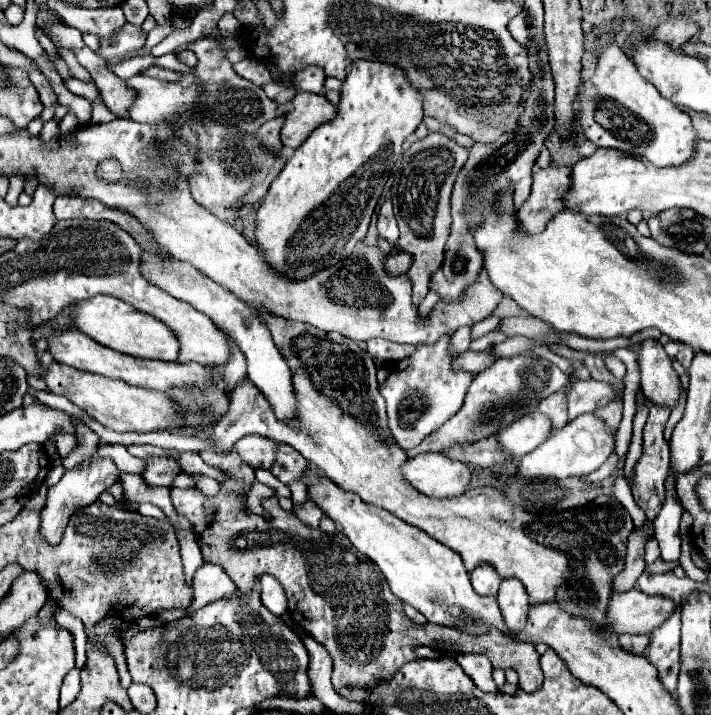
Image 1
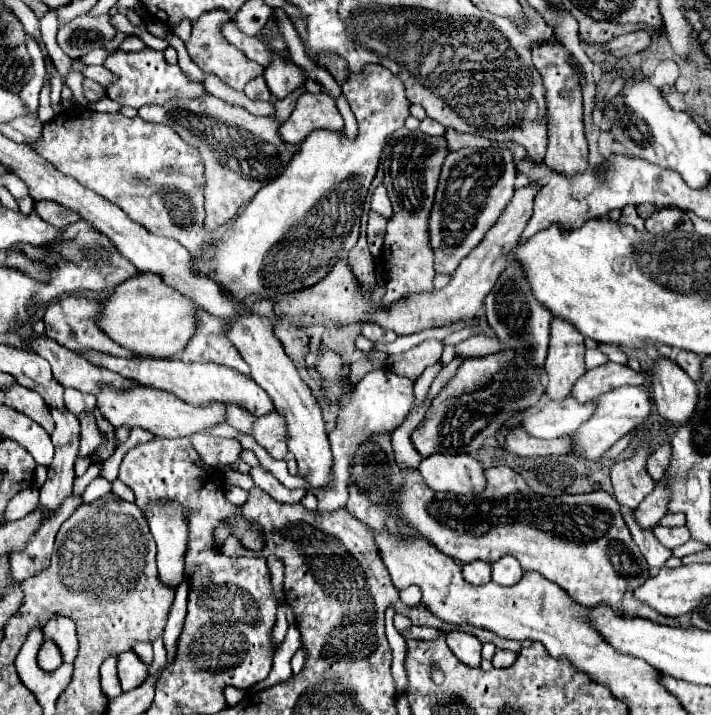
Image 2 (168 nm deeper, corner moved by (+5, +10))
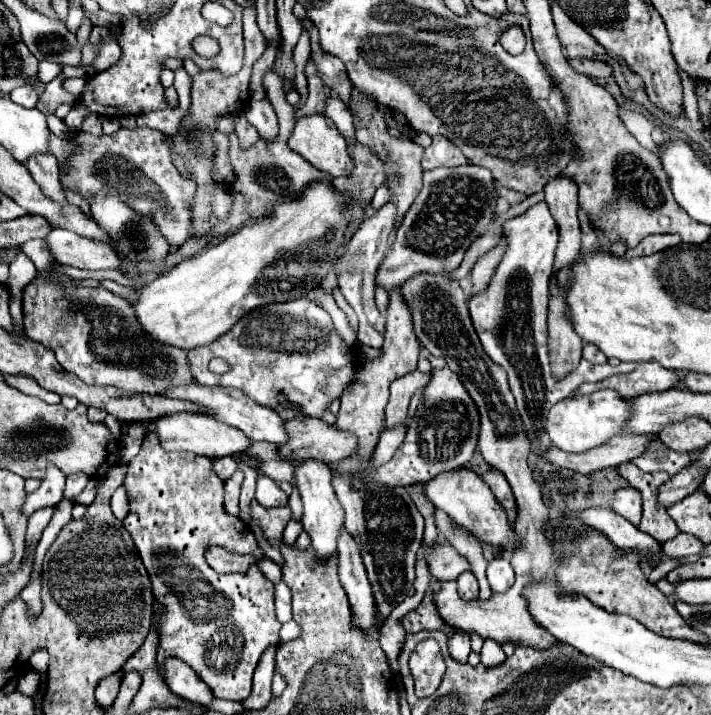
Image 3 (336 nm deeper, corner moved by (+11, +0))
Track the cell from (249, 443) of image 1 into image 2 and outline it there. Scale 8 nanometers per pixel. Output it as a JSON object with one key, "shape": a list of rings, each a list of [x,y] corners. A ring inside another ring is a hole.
{"shape":[[[276,412],[258,416],[252,426],[254,440],[276,460],[282,460],[288,456],[286,446],[286,426],[282,422],[282,416]]]}

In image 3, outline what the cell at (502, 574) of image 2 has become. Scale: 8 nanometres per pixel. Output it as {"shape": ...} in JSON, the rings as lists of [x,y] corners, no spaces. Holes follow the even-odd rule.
{"shape":[[[506,558],[488,562],[488,582],[492,592],[506,592],[514,584],[514,570]]]}

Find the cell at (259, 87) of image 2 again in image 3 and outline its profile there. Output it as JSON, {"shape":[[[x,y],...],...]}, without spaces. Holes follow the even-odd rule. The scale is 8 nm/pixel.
{"shape":[[[244,114],[234,116],[234,122],[236,122],[236,136],[240,136],[240,148],[250,148],[250,146],[254,146],[256,140],[258,140],[256,128],[252,128],[252,126],[244,120]]]}

